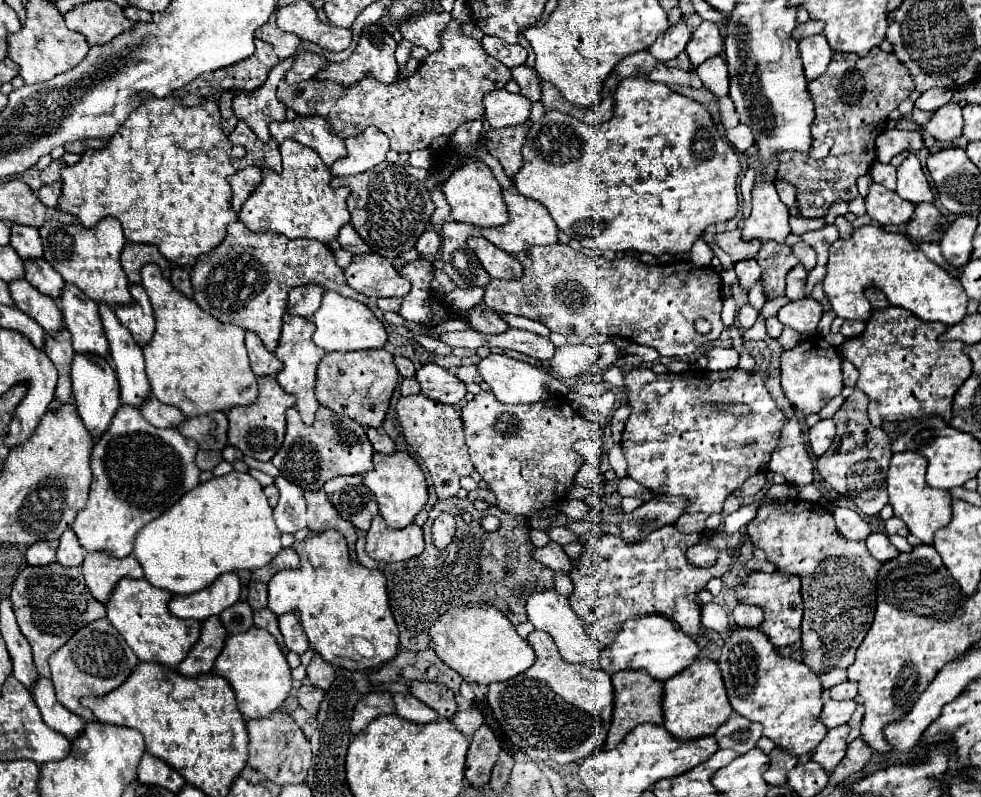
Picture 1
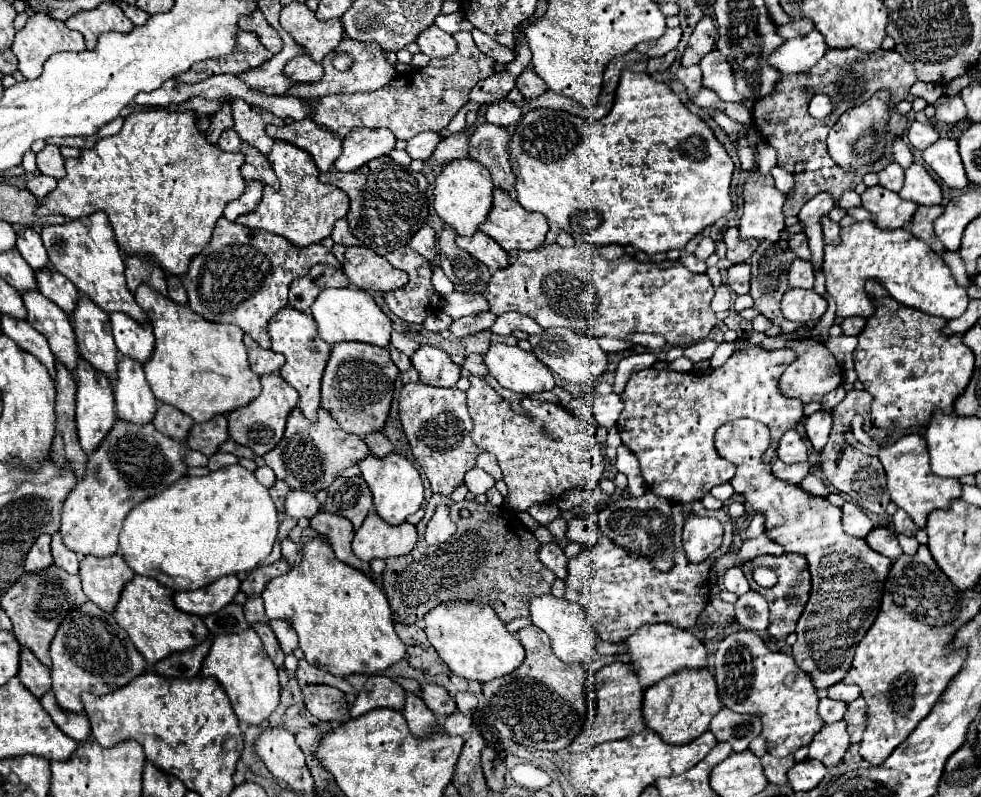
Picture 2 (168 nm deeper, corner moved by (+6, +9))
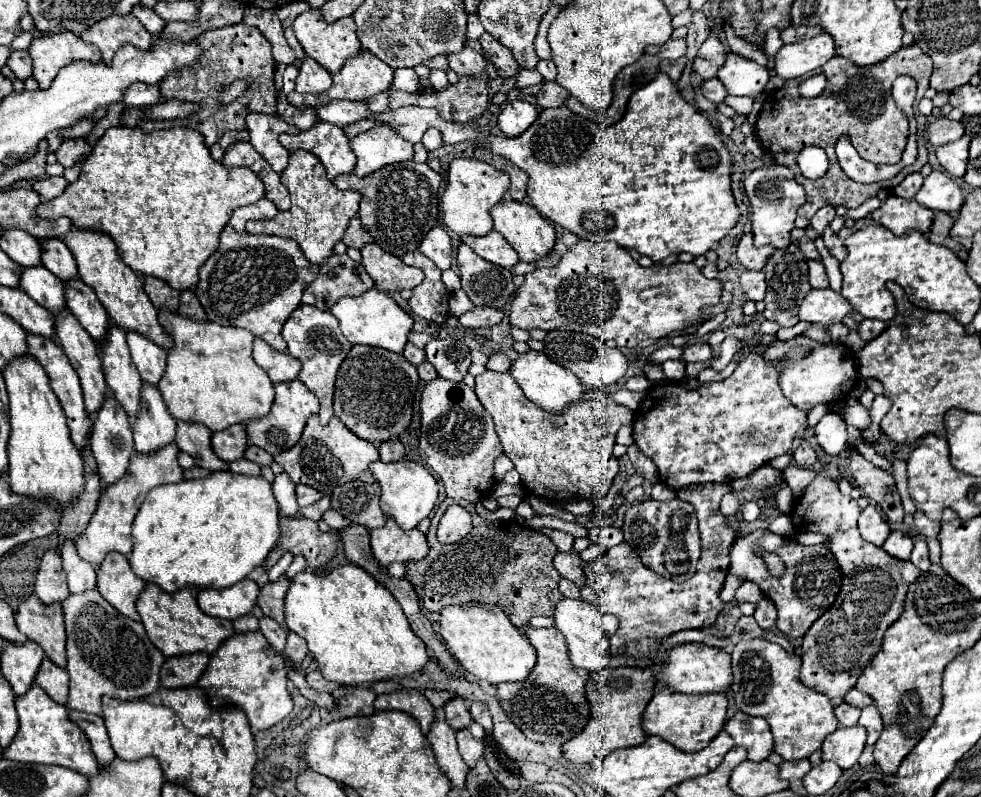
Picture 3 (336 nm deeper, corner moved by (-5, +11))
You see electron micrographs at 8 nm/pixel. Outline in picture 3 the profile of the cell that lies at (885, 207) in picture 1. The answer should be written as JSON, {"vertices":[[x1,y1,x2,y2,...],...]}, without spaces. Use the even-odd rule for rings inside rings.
{"vertices":[[892,194,886,202,882,202,878,210,872,212,872,220,898,236,908,230,918,230,926,234,932,226,934,210,920,206,916,200,904,200]]}

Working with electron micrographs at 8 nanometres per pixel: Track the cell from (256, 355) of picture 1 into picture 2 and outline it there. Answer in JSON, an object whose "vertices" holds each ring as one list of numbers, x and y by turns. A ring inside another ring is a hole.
{"vertices":[[245,334,243,342,245,342,247,354,249,354,249,366,253,368,255,374,259,374,259,376,263,376,263,374,275,374,283,366,285,358,281,354,277,354,273,350,261,348,249,334]]}

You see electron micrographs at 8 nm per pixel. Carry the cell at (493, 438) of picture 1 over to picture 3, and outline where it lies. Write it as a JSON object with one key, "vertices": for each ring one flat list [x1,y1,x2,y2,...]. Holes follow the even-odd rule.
{"vertices":[[486,370,476,376,474,388,482,406,492,414,496,432,504,446,504,454,514,462,524,486,530,494,540,498,604,498,616,478,620,466,612,454,616,434,622,426,632,424,634,412,614,400,592,400,572,404,568,412,556,416,532,404,512,376]]}

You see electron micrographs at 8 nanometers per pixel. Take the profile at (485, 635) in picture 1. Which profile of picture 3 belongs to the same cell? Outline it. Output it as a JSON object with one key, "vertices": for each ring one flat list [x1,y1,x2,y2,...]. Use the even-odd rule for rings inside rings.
{"vertices":[[466,604,466,606,446,606,440,612,440,636,448,652,460,662,460,666,478,680,490,684,500,682,520,682,536,666,534,646,524,634,520,634,508,616,490,604]]}

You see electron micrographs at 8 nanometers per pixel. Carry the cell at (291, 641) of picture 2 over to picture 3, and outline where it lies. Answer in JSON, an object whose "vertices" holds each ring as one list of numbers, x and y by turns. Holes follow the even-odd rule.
{"vertices":[[288,632,288,640,286,640,286,648,282,652,282,656,294,666,294,668,300,668,300,662,304,660,304,656,308,654,308,648,306,648,306,640,296,636,294,632]]}

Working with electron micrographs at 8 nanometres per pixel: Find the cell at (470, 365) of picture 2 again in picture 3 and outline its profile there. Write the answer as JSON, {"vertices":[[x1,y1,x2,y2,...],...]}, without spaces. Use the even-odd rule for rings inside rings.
{"vertices":[[492,354,486,368,494,370,494,372,508,372,512,366,512,360,506,354]]}

